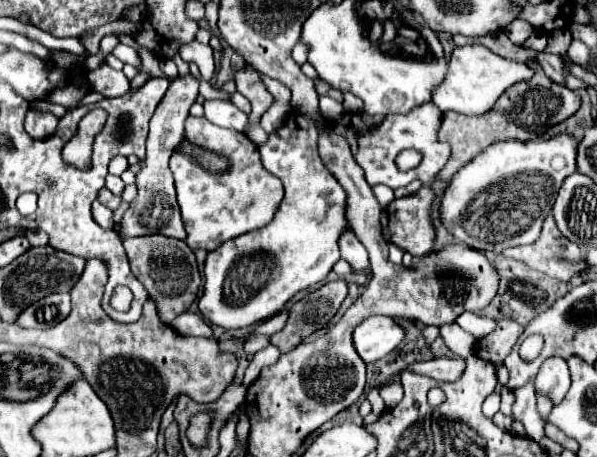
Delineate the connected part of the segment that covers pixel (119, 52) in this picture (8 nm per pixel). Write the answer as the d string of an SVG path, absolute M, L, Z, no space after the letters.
M117 44L117 46L111 50L111 54L113 54L115 58L119 58L123 64L131 64L135 70L141 68L141 58L139 58L139 54L137 54L131 46Z

